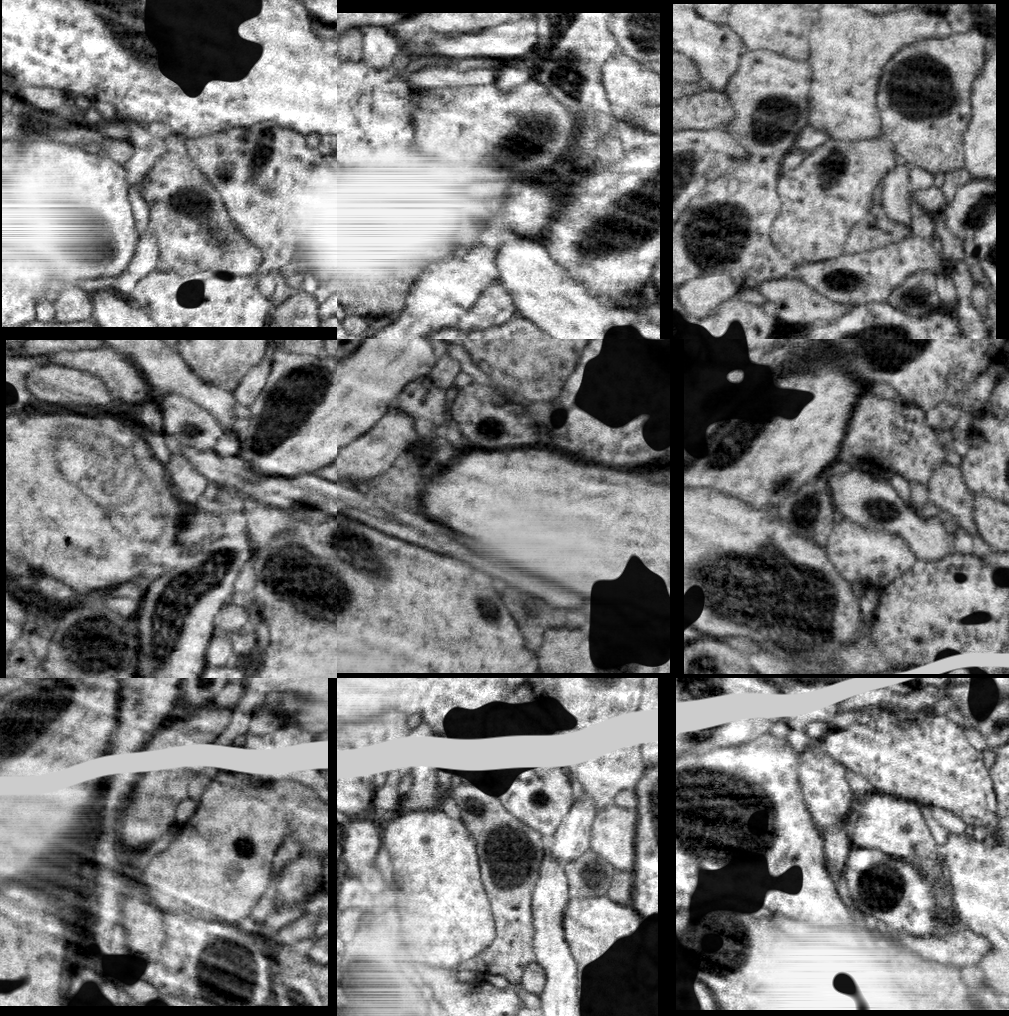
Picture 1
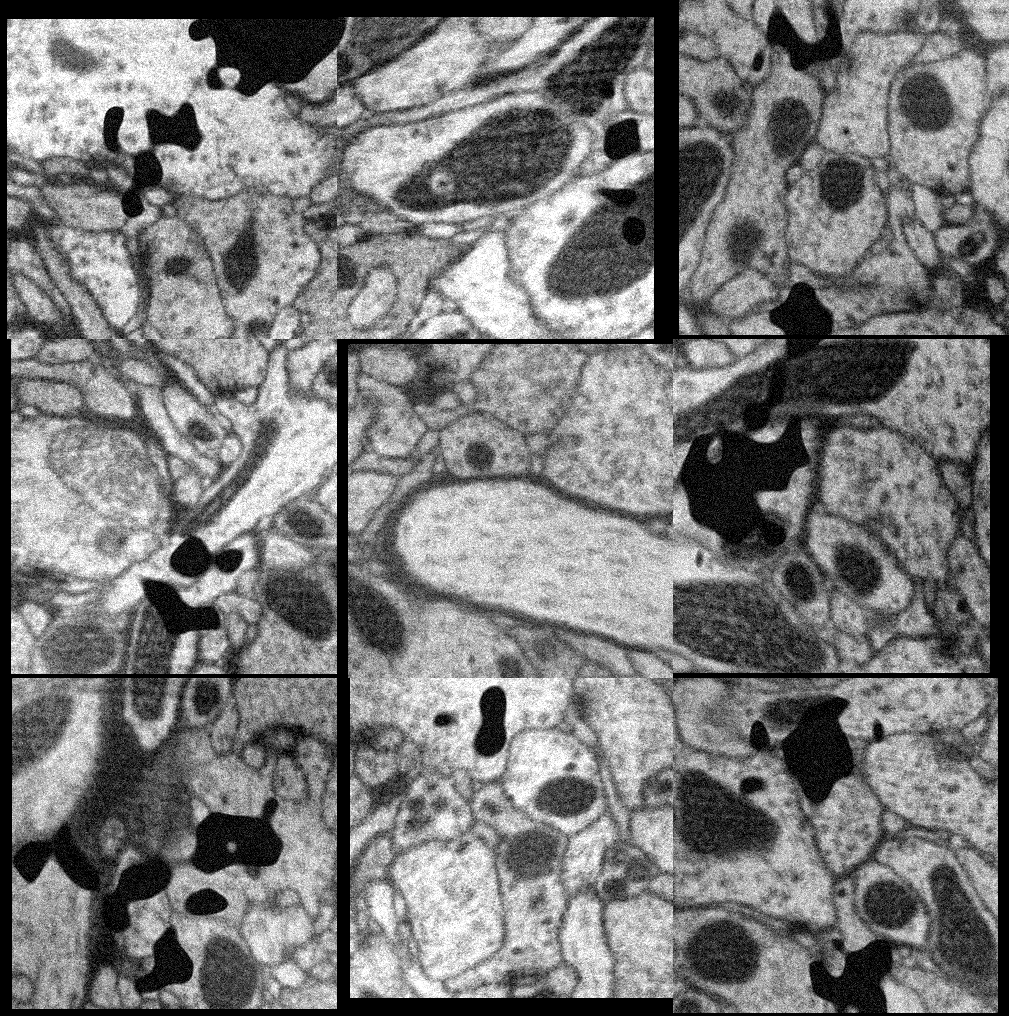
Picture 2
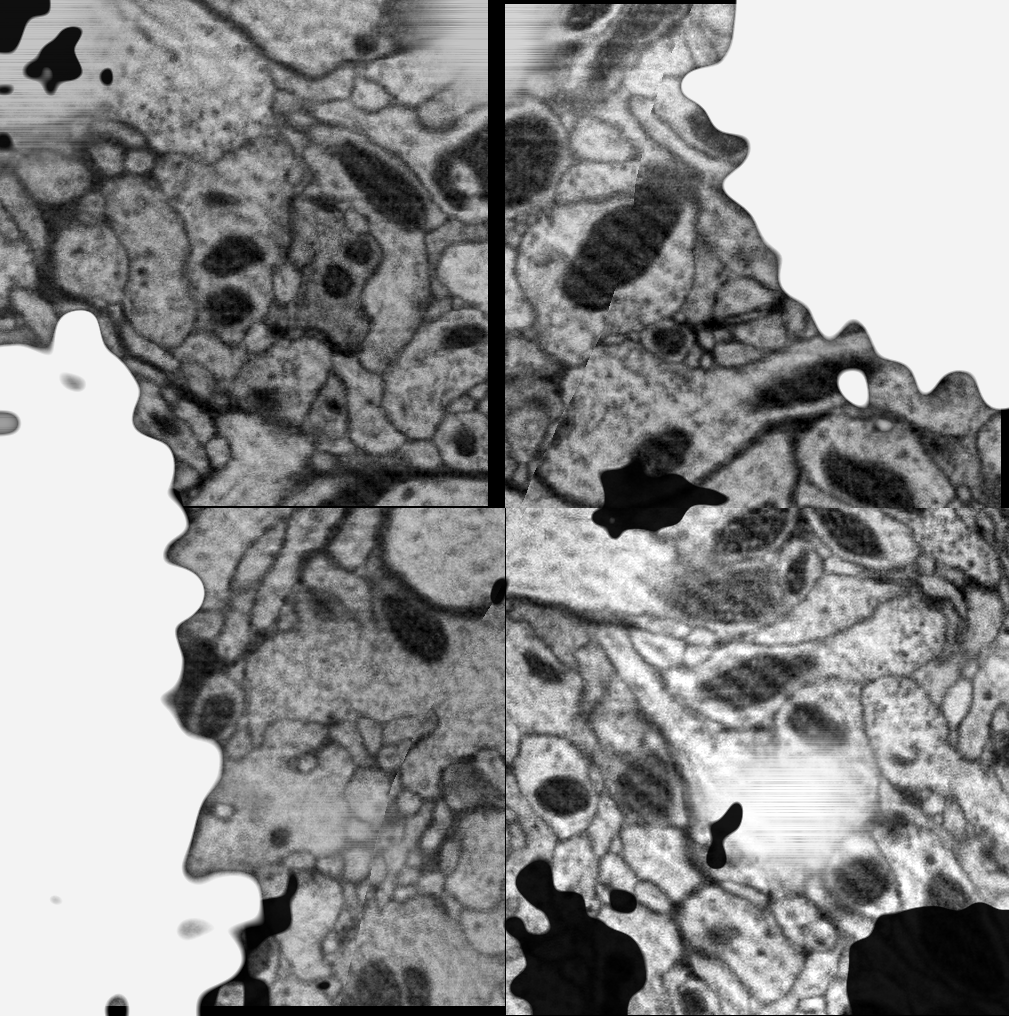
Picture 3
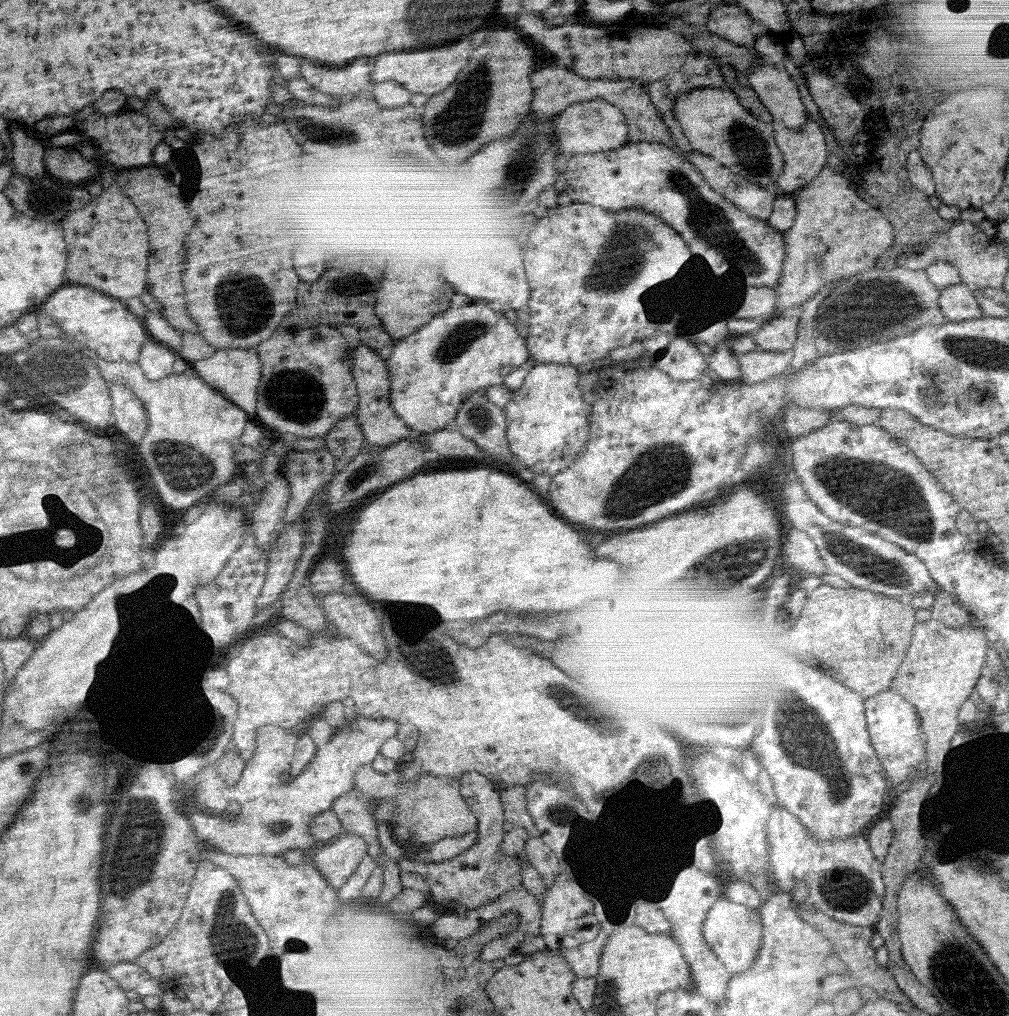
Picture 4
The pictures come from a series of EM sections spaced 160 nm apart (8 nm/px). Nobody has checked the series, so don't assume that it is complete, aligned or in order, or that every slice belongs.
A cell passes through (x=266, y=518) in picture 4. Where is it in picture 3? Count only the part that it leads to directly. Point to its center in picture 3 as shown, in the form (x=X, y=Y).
(x=259, y=559)

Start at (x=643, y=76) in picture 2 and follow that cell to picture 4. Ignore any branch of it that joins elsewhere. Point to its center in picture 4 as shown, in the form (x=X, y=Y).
(x=716, y=123)

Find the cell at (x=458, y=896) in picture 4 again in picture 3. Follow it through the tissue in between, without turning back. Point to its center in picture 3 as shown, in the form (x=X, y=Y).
(x=492, y=766)

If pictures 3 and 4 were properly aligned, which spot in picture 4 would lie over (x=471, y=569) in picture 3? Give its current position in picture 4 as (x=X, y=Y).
(x=460, y=570)

